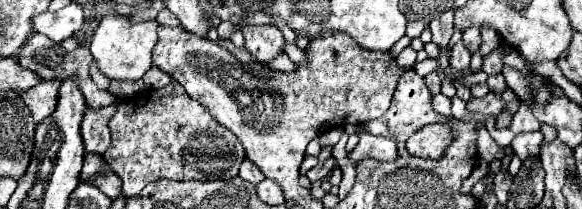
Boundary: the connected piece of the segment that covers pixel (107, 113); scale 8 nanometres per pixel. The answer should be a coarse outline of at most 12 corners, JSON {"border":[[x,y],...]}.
{"border":[[88,108],[82,122],[86,152],[104,156],[114,108]]}

